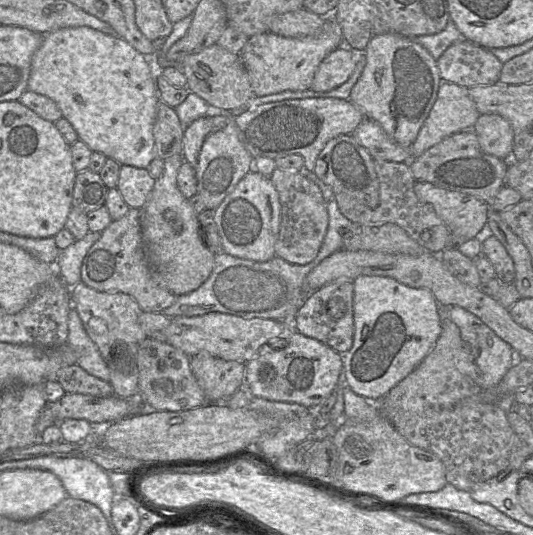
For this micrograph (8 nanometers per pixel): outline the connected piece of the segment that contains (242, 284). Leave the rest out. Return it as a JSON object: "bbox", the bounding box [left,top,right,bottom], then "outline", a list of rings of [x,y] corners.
{"bbox":[161,201,352,323],"outline":[[[336,201],[326,202],[328,224],[316,257],[305,265],[291,264],[277,256],[265,262],[234,257],[227,253],[214,256],[214,267],[208,279],[196,290],[180,295],[174,304],[161,313],[168,318],[201,316],[219,312],[242,318],[264,318],[291,323],[305,300],[304,283],[307,275],[322,260],[342,248],[343,233],[352,224],[345,218]]]}

